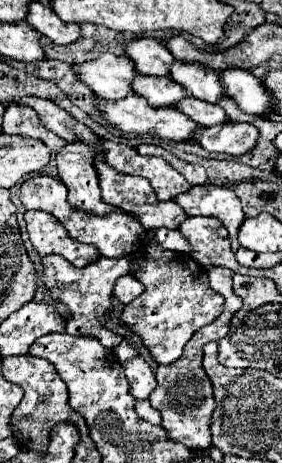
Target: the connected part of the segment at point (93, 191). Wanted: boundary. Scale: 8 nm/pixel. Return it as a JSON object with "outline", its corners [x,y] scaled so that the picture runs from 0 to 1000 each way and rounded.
{"outline":[[[238,309],[202,330],[209,387],[245,408],[245,438],[287,456],[365,464],[415,456],[408,447],[351,434],[351,400],[330,361],[330,326],[294,309]]]}

